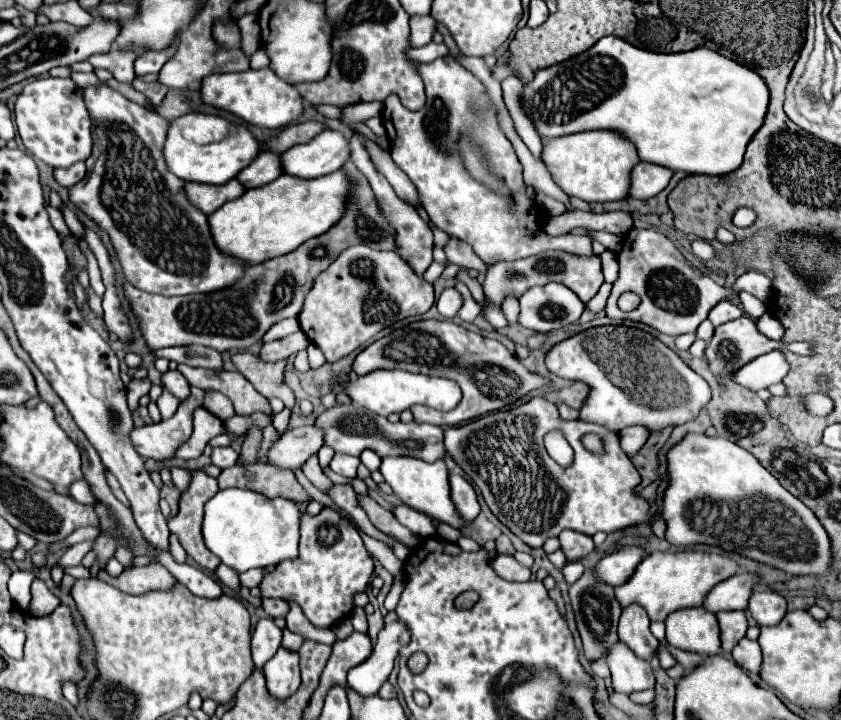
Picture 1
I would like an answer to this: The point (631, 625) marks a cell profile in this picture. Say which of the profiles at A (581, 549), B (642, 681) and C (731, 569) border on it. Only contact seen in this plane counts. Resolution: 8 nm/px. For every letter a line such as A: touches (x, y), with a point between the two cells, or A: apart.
A: apart
B: touches (632, 650)
C: touches (641, 606)

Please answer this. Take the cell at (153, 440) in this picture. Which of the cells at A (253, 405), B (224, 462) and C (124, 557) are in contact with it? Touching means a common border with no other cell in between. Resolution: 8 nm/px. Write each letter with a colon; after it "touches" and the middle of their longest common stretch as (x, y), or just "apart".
A: touches (197, 387)
B: apart
C: apart

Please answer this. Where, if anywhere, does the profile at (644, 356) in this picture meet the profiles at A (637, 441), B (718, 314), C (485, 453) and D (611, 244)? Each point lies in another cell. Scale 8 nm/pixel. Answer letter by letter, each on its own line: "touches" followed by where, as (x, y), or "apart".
A: touches (635, 424)
B: apart
C: touches (598, 424)
D: apart

